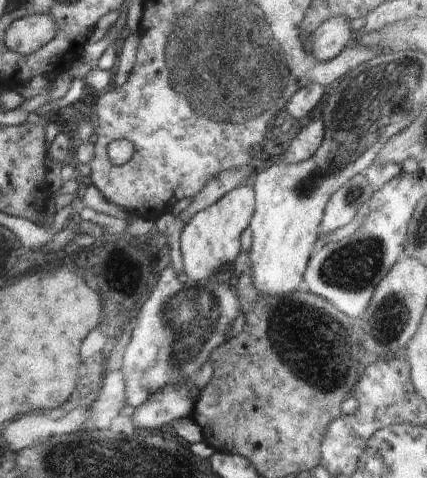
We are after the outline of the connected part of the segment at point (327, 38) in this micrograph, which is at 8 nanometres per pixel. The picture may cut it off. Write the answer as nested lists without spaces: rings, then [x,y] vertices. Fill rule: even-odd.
[[[344,16],[330,18],[320,24],[311,34],[312,53],[318,62],[334,59],[350,43],[355,41],[350,20]]]

